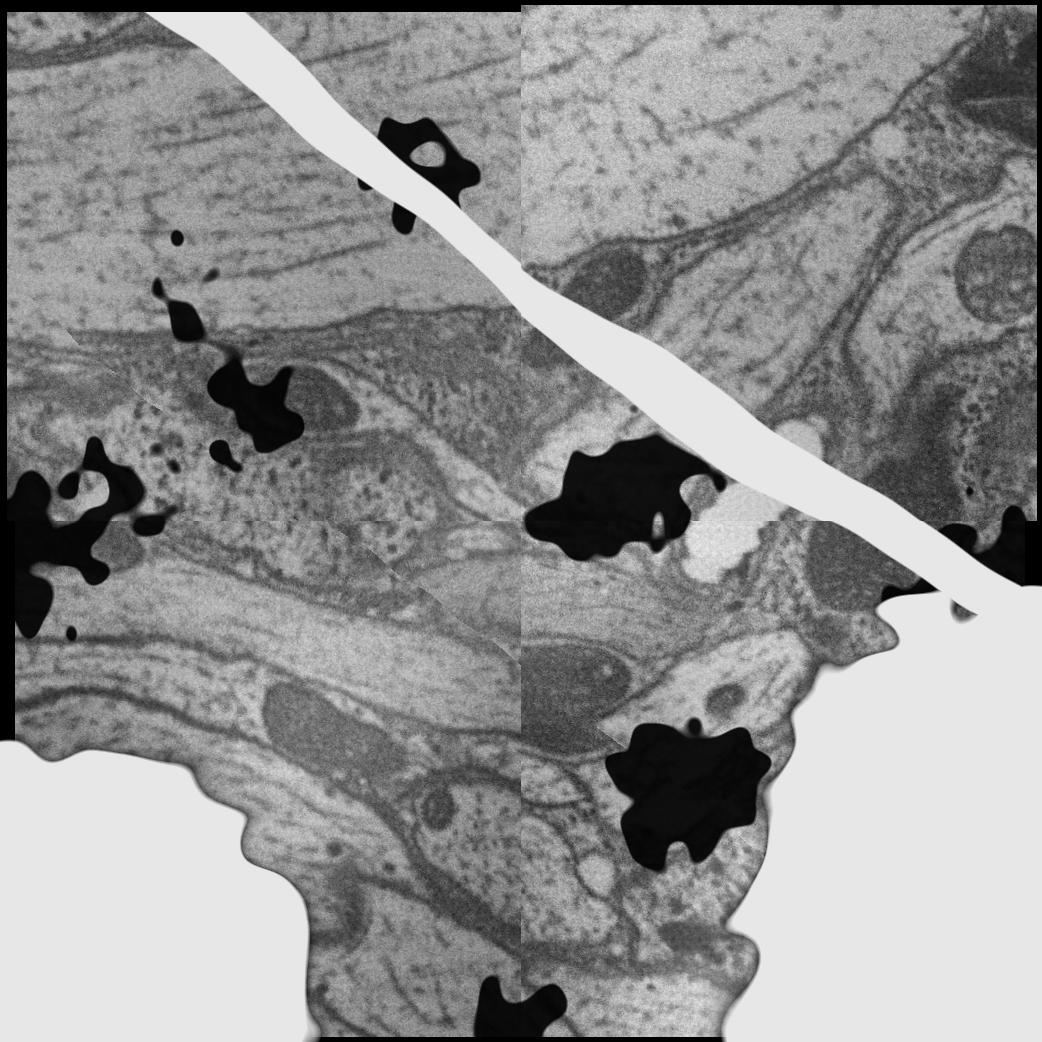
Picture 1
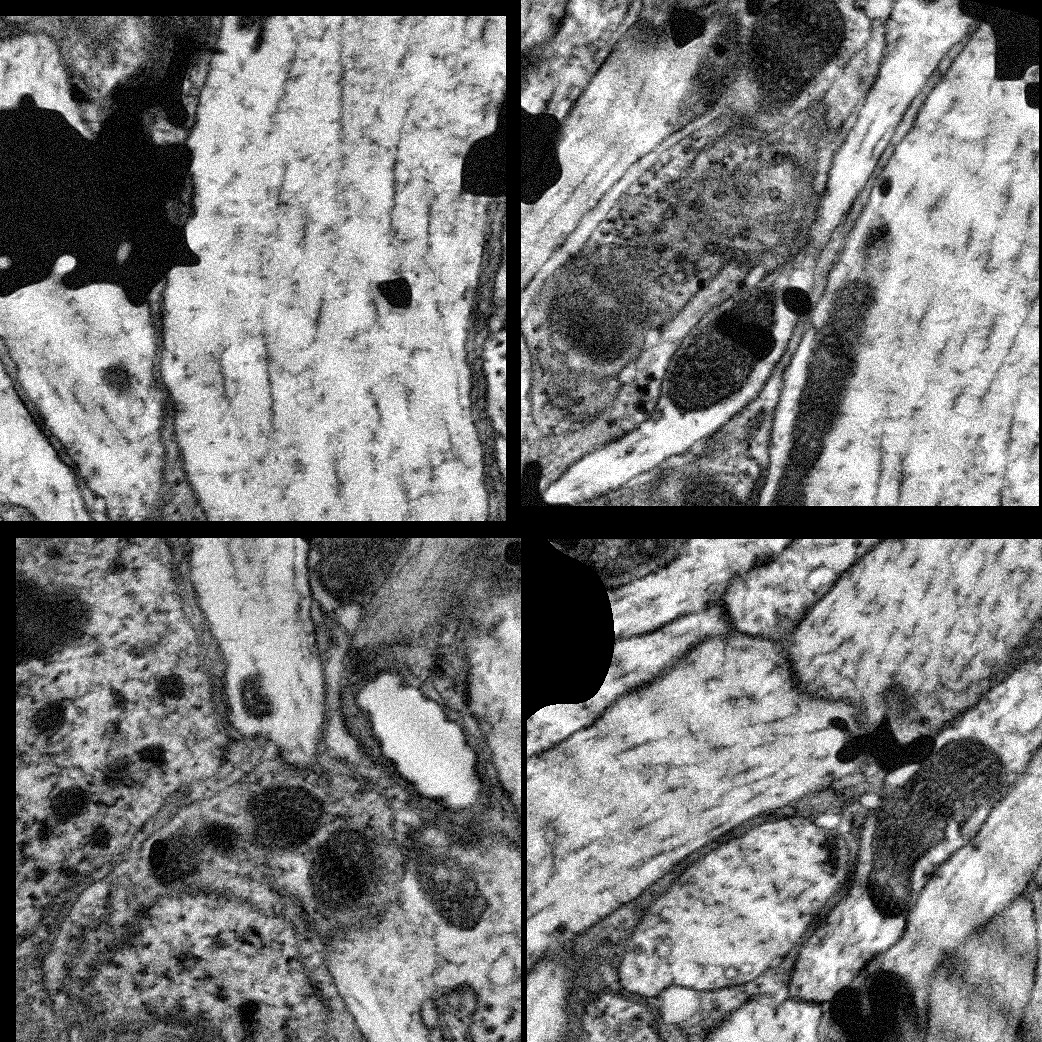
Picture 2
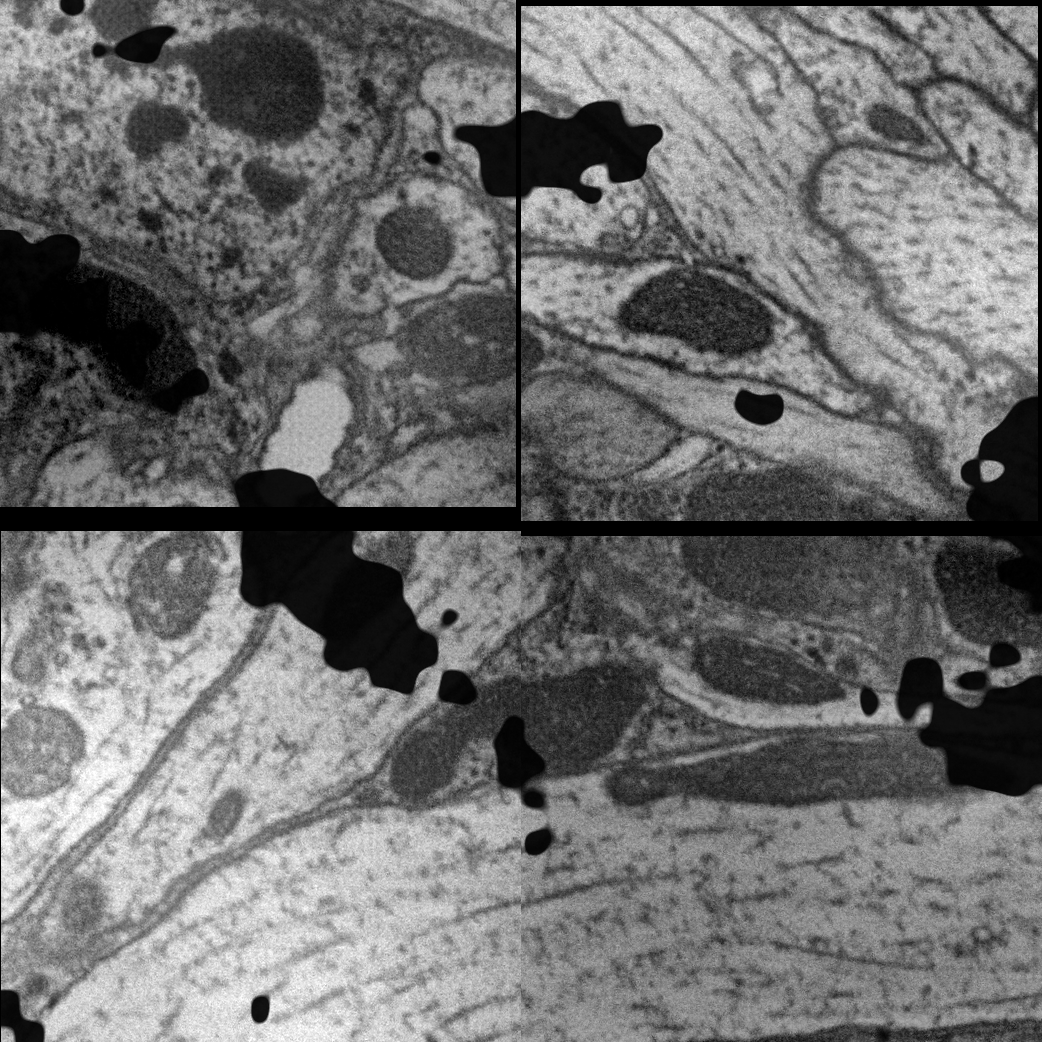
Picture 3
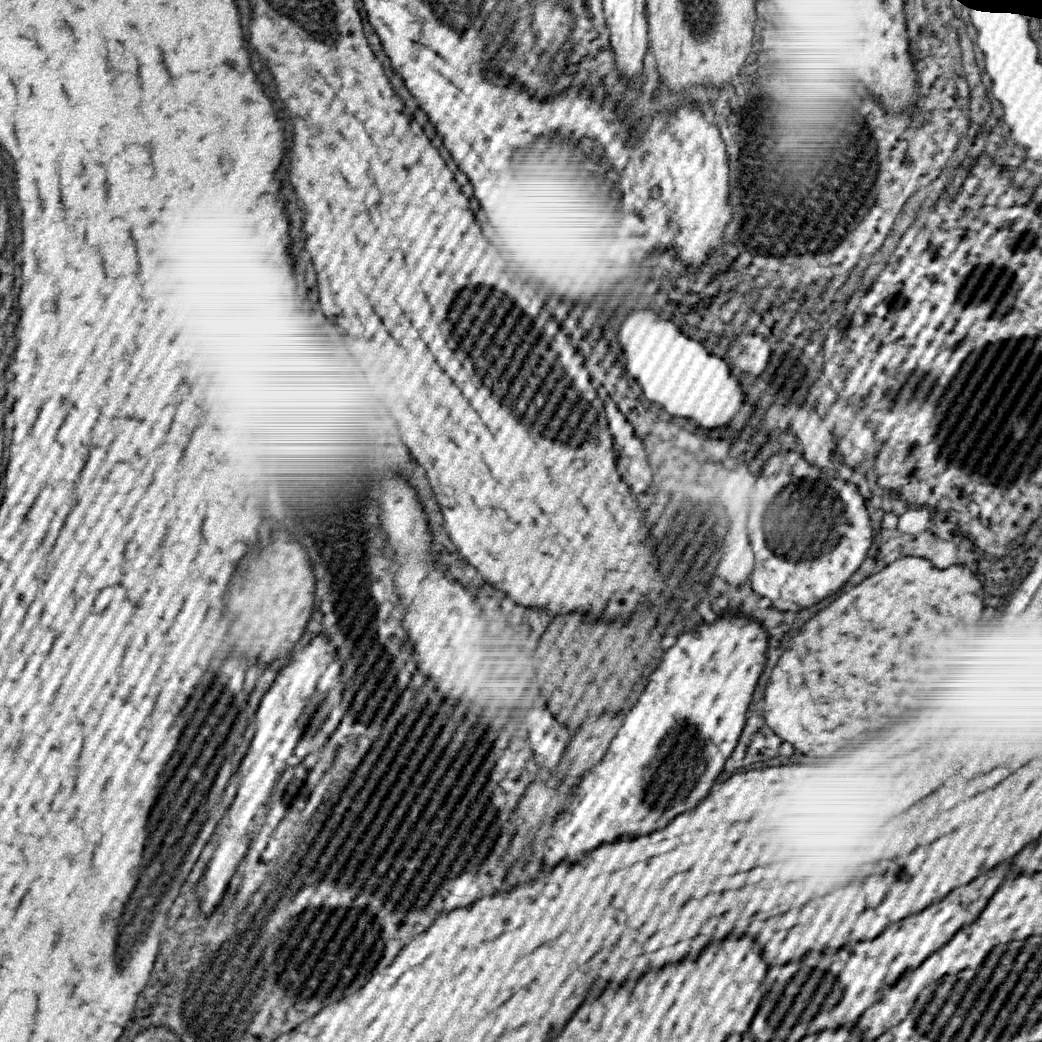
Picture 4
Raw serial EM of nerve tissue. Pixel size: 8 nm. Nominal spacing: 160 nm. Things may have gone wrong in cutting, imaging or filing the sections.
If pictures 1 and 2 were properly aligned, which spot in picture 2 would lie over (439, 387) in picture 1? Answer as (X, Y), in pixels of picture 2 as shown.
(672, 494)

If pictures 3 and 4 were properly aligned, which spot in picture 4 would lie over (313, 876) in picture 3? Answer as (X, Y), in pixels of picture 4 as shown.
(255, 217)

